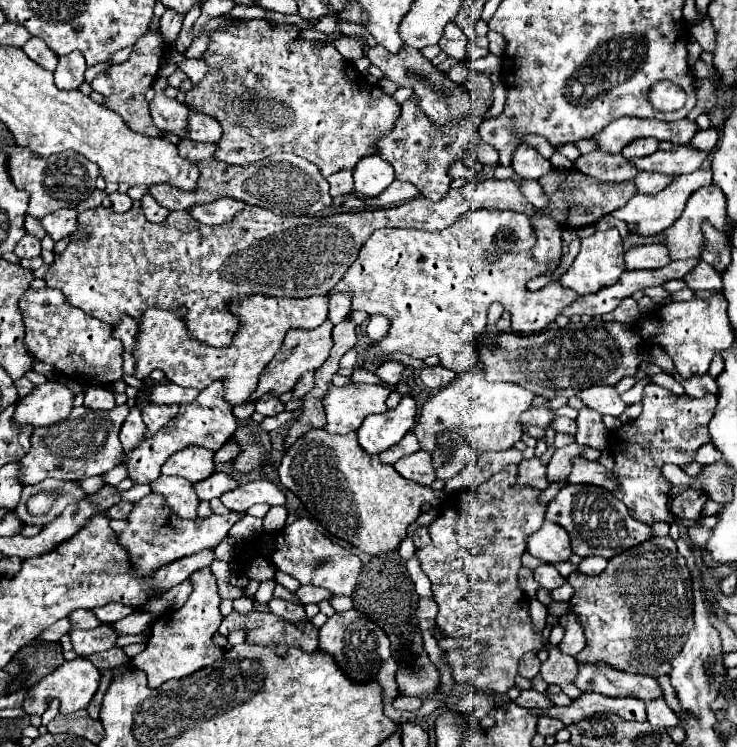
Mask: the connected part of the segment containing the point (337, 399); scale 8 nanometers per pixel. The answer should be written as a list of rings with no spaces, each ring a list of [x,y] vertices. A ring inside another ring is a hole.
[[[354,385],[330,387],[324,397],[326,409],[326,431],[346,435],[356,431],[364,417],[372,413],[386,413],[386,399],[390,389],[382,385]]]

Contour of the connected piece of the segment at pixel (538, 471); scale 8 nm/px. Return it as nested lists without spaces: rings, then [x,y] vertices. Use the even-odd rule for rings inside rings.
[[[532,457],[532,459],[524,459],[518,465],[520,473],[518,473],[518,483],[520,485],[532,485],[538,489],[546,489],[548,487],[548,477],[546,477],[546,463],[540,457]]]

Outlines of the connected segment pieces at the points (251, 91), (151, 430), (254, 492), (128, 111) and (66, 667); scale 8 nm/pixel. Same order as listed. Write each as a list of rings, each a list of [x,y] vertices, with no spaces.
[[[218,17],[208,21],[204,31],[210,33],[210,45],[204,53],[208,73],[186,93],[186,105],[208,113],[222,125],[224,135],[214,157],[224,163],[246,167],[274,153],[294,153],[330,177],[342,169],[354,169],[362,157],[376,153],[374,141],[388,135],[398,119],[400,105],[388,93],[368,85],[356,65],[344,59],[332,43],[318,49],[312,41],[296,41],[298,31],[292,25],[270,27],[266,19],[224,27],[224,19]]]
[[[146,403],[142,407],[142,419],[148,427],[148,437],[156,435],[172,417],[178,415],[178,405],[154,405],[154,403]]]
[[[252,481],[246,485],[240,485],[238,489],[224,493],[220,501],[230,511],[246,511],[254,503],[270,503],[270,505],[284,505],[286,497],[284,493],[272,483],[272,481]]]
[[[148,29],[132,47],[130,57],[120,63],[120,65],[110,65],[104,69],[102,75],[98,75],[90,87],[98,93],[102,93],[106,97],[106,107],[116,111],[118,115],[124,117],[124,121],[138,133],[148,135],[148,137],[164,137],[166,131],[160,131],[152,117],[150,117],[150,109],[148,109],[148,99],[144,97],[144,93],[154,85],[154,81],[158,79],[160,67],[164,63],[164,57],[168,59],[170,53],[170,45],[166,45],[166,41],[162,41],[162,35],[158,31]]]
[[[74,659],[74,661],[64,661],[56,671],[48,673],[44,679],[40,679],[28,693],[28,697],[24,699],[24,711],[28,715],[42,715],[46,711],[46,699],[58,699],[60,701],[60,713],[68,715],[80,709],[88,709],[98,685],[100,685],[102,673],[100,669],[96,669],[88,659]]]

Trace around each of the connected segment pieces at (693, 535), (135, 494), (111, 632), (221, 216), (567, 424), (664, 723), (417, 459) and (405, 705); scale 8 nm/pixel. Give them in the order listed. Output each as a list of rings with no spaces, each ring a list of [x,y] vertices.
[[[698,527],[698,529],[688,529],[688,535],[690,535],[690,539],[694,541],[694,549],[704,549],[704,545],[706,545],[706,539],[710,537],[710,529],[706,529],[706,527]]]
[[[134,485],[132,489],[122,491],[122,501],[126,501],[126,503],[136,503],[136,501],[140,501],[142,497],[146,497],[150,491],[152,491],[150,485]]]
[[[98,625],[94,629],[74,629],[70,631],[70,637],[78,655],[90,655],[112,649],[116,645],[118,633],[114,625]]]
[[[224,197],[224,199],[212,201],[208,205],[194,205],[190,209],[190,213],[200,223],[206,223],[206,225],[224,225],[224,223],[230,223],[230,219],[234,219],[246,207],[248,205],[244,201],[234,201],[230,197]]]
[[[556,417],[552,421],[552,427],[556,429],[556,432],[576,432],[577,430],[576,421],[572,421],[568,417]]]
[[[656,697],[654,701],[648,701],[646,703],[646,711],[648,711],[648,721],[654,727],[676,727],[678,725],[678,717],[666,705],[664,697]]]
[[[416,451],[416,453],[410,453],[410,455],[402,457],[402,459],[398,459],[398,461],[394,463],[394,469],[396,469],[402,477],[412,479],[412,481],[416,481],[418,485],[430,485],[430,483],[436,479],[430,461],[432,461],[430,453],[426,453],[426,451]]]
[[[396,697],[392,701],[392,705],[396,709],[404,709],[404,711],[418,711],[422,707],[422,699],[418,699],[418,697]]]

